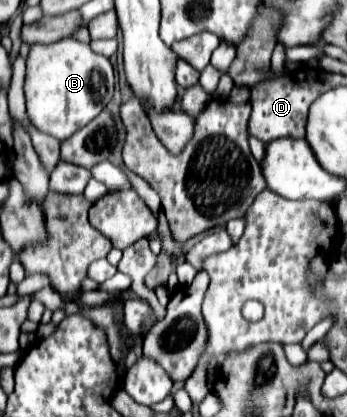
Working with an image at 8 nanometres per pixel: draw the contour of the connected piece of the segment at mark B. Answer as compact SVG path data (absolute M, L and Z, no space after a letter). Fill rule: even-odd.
M64 38L56 40L56 44L34 44L26 58L26 82L24 82L24 94L26 94L26 106L28 116L32 124L60 142L70 138L76 130L86 126L96 114L104 110L104 106L112 100L114 92L114 70L106 56L96 54L90 44L82 44L76 38Z

